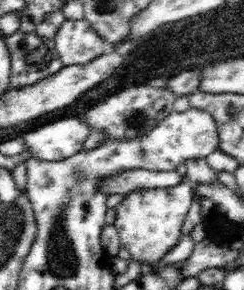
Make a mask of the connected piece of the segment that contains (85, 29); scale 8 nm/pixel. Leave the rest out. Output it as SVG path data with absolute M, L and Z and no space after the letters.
M84 19L63 21L54 41L56 54L65 66L85 65L107 51L104 40Z

